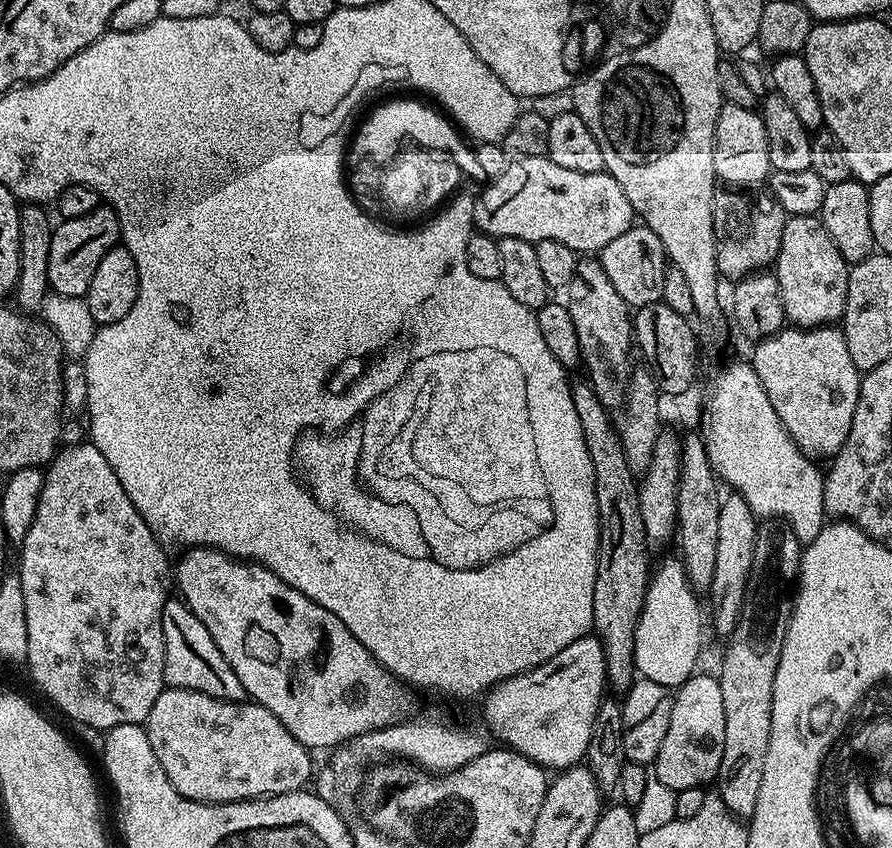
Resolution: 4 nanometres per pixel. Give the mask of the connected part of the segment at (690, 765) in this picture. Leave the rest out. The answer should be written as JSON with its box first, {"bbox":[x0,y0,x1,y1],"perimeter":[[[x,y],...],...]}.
{"bbox":[654,675,726,793],"perimeter":[[[692,675],[685,684],[675,689],[670,710],[670,726],[666,726],[662,750],[658,750],[654,761],[654,775],[674,793],[711,785],[722,762],[722,746],[726,742],[722,686],[715,675],[700,675]]]}

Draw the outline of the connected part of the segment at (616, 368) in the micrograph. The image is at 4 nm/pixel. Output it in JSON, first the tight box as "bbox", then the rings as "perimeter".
{"bbox":[566,258,634,410],"perimeter":[[[580,258],[576,261],[576,276],[570,278],[566,289],[566,307],[570,318],[574,322],[574,334],[578,334],[578,346],[582,368],[588,371],[587,383],[592,385],[594,394],[602,402],[602,406],[609,410],[620,410],[628,394],[628,377],[632,375],[634,361],[634,320],[630,315],[628,303],[610,286],[610,278],[606,278],[606,270],[602,270],[599,259]]]}

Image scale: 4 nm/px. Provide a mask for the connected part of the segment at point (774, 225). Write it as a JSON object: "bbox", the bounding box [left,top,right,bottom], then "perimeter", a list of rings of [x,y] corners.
{"bbox":[712,190,786,282],"perimeter":[[[718,190],[712,203],[712,221],[716,239],[716,265],[721,277],[737,282],[752,273],[775,265],[782,246],[786,213],[771,195],[751,196],[748,190]]]}

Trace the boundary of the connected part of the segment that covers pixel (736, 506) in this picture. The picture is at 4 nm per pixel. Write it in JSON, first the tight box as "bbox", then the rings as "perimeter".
{"bbox":[712,486,758,638],"perimeter":[[[727,486],[717,487],[718,494],[718,559],[714,561],[712,595],[712,624],[721,638],[732,635],[737,616],[744,600],[744,587],[748,581],[750,562],[754,558],[754,546],[758,531],[758,517],[746,506],[746,498]]]}

